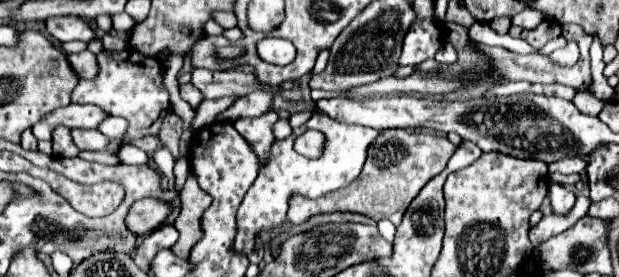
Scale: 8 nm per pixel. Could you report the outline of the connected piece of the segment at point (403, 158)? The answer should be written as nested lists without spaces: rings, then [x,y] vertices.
[[[402,128],[384,130],[382,136],[368,148],[368,160],[360,176],[348,188],[340,188],[336,192],[330,192],[328,196],[320,196],[320,200],[308,200],[306,196],[294,196],[288,202],[288,220],[294,224],[302,224],[314,214],[358,212],[376,222],[386,218],[394,222],[394,226],[398,226],[402,222],[402,216],[408,204],[416,198],[416,194],[422,190],[422,186],[430,178],[434,178],[446,168],[454,150],[456,146],[450,144],[446,136],[438,136],[438,134],[416,136],[414,132],[408,132]]]

